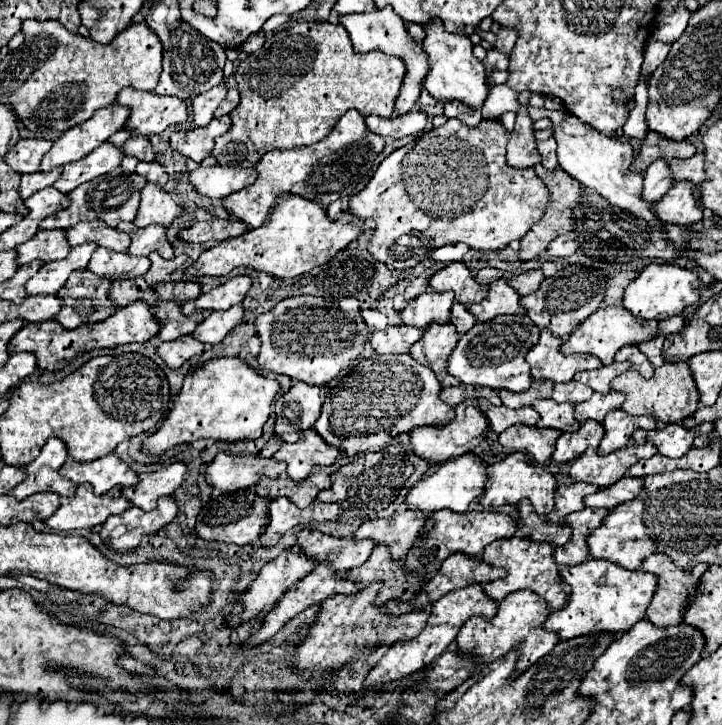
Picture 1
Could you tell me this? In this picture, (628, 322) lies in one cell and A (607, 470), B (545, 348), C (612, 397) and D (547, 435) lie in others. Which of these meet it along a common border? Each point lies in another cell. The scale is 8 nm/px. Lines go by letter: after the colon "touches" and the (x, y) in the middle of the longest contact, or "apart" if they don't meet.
A: apart
B: touches (580, 352)
C: apart
D: apart

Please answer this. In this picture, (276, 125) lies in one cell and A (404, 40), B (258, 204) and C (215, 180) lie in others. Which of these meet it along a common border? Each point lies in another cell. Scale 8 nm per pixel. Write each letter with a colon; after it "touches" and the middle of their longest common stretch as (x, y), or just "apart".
A: touches (383, 53)
B: touches (316, 141)
C: touches (235, 167)

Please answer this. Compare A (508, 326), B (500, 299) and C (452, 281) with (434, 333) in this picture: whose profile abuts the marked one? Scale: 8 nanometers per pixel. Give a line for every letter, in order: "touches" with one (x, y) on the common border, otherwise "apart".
A: touches (447, 360)
B: apart
C: apart

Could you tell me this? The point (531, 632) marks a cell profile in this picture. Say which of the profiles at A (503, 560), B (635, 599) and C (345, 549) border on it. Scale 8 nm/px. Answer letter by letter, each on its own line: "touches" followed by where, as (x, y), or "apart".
A: touches (531, 591)
B: touches (548, 629)
C: apart

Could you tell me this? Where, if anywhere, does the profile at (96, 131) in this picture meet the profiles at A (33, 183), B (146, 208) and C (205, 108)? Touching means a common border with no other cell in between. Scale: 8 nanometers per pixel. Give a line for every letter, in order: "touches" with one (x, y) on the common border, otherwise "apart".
A: touches (50, 169)
B: apart
C: apart

